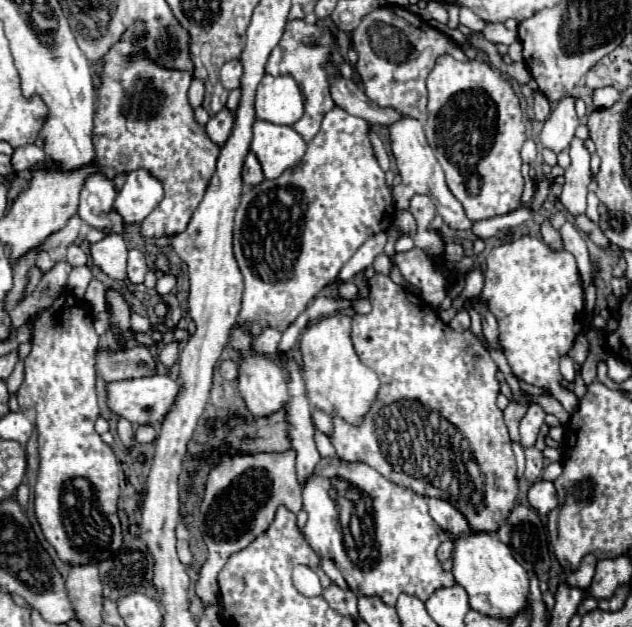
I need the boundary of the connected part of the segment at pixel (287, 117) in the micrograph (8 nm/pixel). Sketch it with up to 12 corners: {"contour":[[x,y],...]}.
{"contour":[[265,75],[257,119],[293,125],[303,97],[291,75]]}

